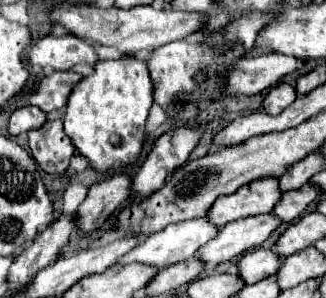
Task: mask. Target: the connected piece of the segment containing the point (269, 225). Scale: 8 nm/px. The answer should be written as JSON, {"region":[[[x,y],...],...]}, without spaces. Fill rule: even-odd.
{"region":[[[259,214],[251,218],[241,218],[223,226],[223,230],[207,242],[199,256],[205,264],[217,266],[221,262],[233,262],[247,250],[261,246],[283,222],[273,214]]]}

